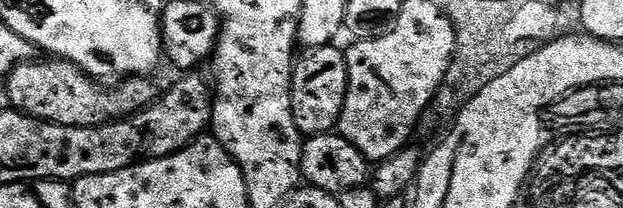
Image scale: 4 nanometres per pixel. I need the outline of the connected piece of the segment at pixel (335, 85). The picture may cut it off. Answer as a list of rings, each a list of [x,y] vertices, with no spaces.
[[[332,43],[330,45],[318,45],[316,49],[307,49],[304,52],[304,57],[294,62],[291,70],[291,114],[293,115],[293,123],[297,123],[300,134],[306,135],[307,137],[316,137],[322,133],[332,132],[338,126],[339,116],[343,110],[343,104],[345,103],[345,95],[347,94],[347,55],[346,52],[341,48],[338,49],[338,44]]]

